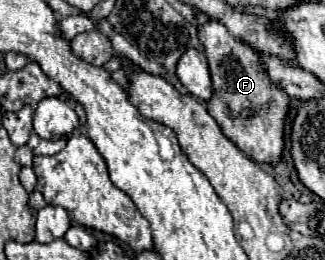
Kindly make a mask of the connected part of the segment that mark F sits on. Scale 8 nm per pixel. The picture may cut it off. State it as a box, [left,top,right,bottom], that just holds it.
[198,21,290,165]

